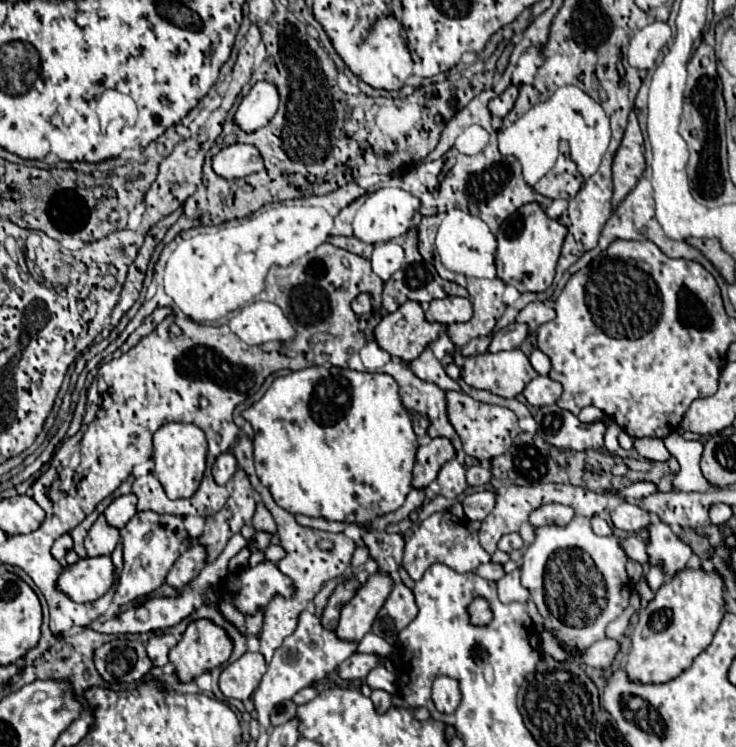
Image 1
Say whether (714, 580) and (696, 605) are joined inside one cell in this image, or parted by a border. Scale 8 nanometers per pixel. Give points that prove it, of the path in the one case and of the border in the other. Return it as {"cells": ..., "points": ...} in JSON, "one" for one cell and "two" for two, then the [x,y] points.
{"cells":"one","points":[[701,591]]}

